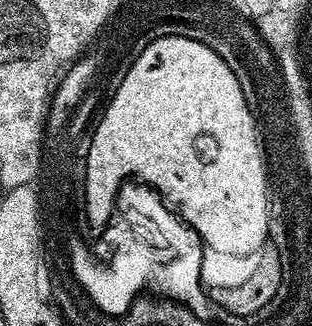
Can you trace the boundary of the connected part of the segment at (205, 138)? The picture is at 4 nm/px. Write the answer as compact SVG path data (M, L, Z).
M164 35L162 39L144 44L135 65L131 65L127 77L123 77L123 85L119 85L111 105L99 121L93 134L89 156L86 159L85 192L89 195L97 193L98 204L104 207L117 199L117 190L130 177L137 181L151 181L151 185L155 185L155 189L161 194L161 198L165 200L166 204L185 223L197 231L202 243L211 245L211 249L219 249L220 252L251 255L261 250L261 246L265 244L268 236L268 177L265 158L253 110L244 100L239 81L236 80L232 69L223 61L223 57L219 57L219 53L207 49L207 45L194 39L178 35Z

